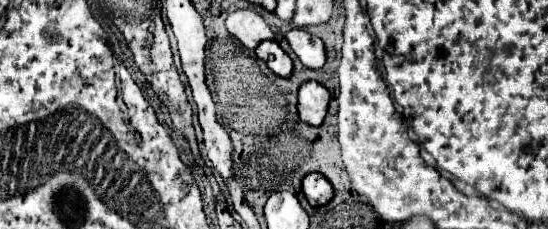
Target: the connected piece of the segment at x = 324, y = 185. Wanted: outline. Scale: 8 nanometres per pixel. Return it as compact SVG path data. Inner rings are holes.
M318 172L308 174L308 176L304 178L304 182L302 182L302 188L304 188L306 200L308 200L310 206L314 206L314 208L328 204L328 202L332 200L332 196L334 196L332 184L330 184L322 174L318 174Z

